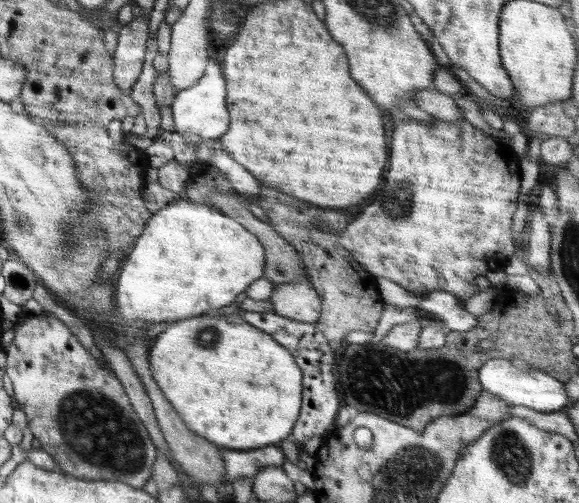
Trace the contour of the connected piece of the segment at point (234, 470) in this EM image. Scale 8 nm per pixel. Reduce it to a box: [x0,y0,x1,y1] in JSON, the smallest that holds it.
[220,445,285,487]

